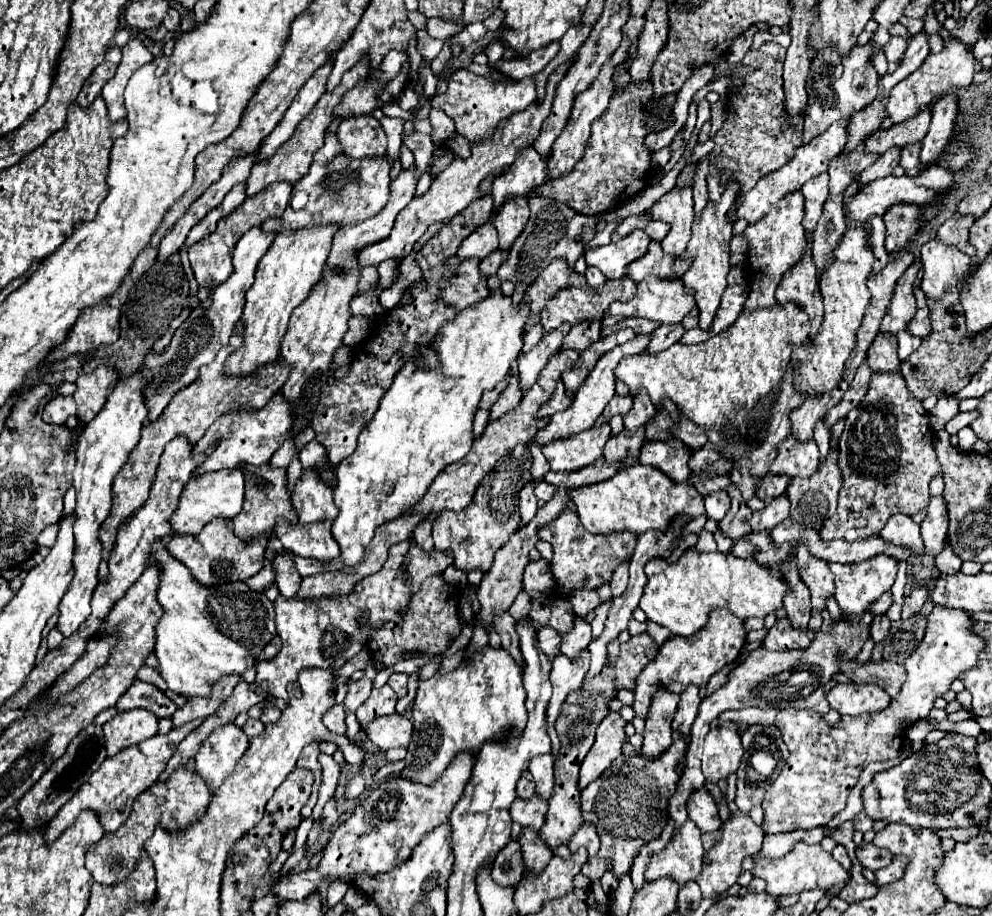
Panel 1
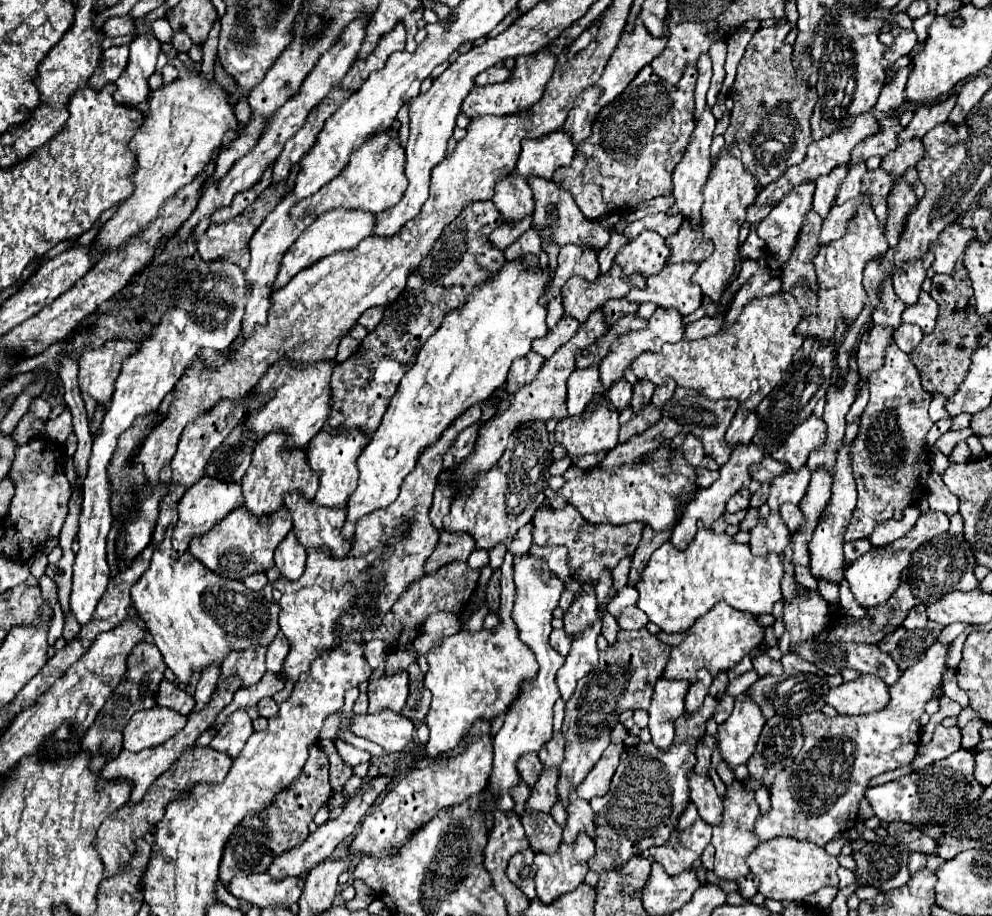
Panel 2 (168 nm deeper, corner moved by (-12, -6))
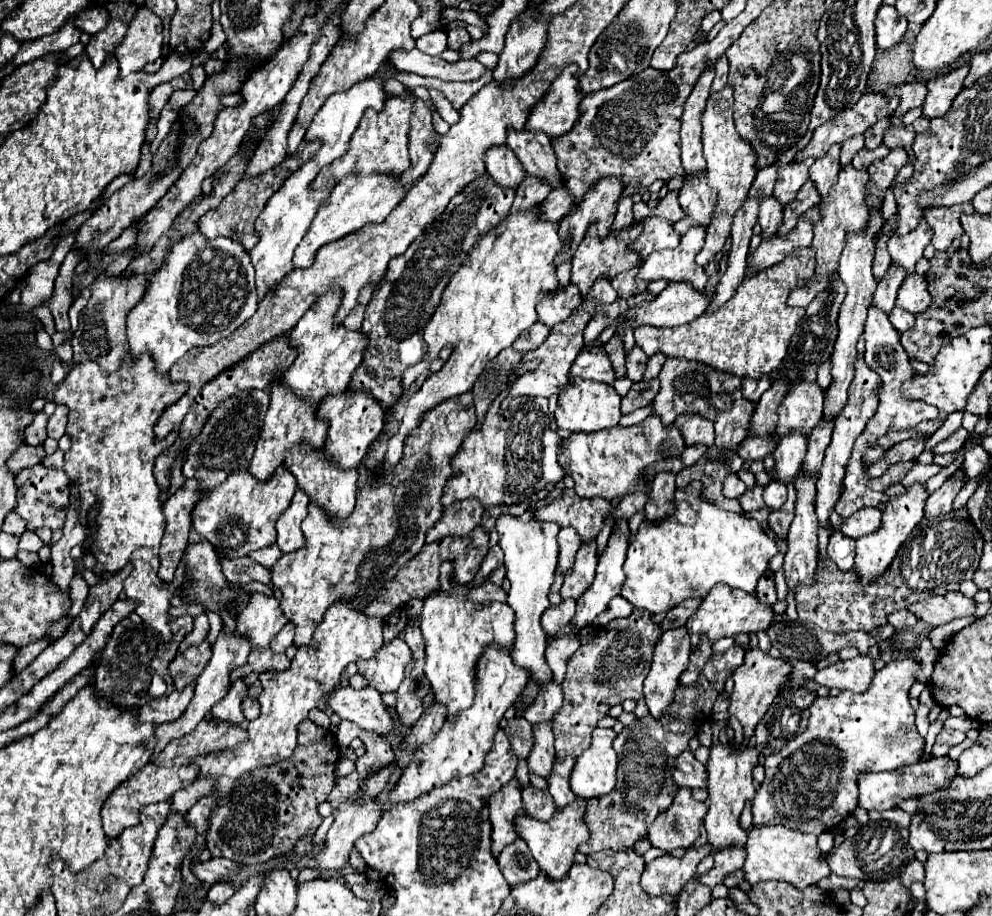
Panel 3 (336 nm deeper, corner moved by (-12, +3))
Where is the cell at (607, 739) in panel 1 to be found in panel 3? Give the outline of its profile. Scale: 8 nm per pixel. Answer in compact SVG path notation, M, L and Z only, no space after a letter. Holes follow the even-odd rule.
M595 729L591 747L575 759L571 771L571 791L577 797L593 799L613 791L617 781L617 753L611 747L617 733L613 729Z

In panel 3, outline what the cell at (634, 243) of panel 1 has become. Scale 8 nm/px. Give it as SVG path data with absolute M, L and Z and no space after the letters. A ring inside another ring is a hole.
M647 217L641 221L643 233L635 241L635 249L641 257L647 257L653 251L675 249L679 245L681 235L673 229L673 223L663 217Z

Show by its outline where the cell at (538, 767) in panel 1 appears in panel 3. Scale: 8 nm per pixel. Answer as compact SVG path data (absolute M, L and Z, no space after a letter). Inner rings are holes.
M555 681L543 683L539 687L539 695L537 699L525 709L523 717L529 723L541 723L541 721L551 721L555 711L559 709L559 705L563 703L563 691L561 685Z

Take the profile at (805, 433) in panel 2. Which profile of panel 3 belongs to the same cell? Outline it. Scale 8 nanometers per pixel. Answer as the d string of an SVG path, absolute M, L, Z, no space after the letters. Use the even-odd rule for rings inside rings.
M795 381L795 385L789 389L787 397L777 409L777 435L785 437L791 431L801 431L803 435L809 435L823 417L823 399L825 391L817 385L817 381Z

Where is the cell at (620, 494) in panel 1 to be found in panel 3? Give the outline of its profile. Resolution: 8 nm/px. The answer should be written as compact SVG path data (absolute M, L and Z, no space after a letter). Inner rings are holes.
M649 415L631 427L609 427L593 433L573 433L561 441L559 463L575 481L575 491L581 497L625 497L631 489L651 489L651 483L641 477L641 471L665 457L679 457L685 441L677 427L665 427L657 415Z

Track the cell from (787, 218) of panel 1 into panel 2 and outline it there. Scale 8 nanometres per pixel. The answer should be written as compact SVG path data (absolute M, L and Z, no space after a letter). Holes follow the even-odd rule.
M805 182L803 186L795 186L791 194L787 194L779 206L775 206L765 220L759 222L757 234L767 244L767 250L773 252L779 266L785 268L787 260L791 258L801 226L805 222L807 212L811 210L815 184Z

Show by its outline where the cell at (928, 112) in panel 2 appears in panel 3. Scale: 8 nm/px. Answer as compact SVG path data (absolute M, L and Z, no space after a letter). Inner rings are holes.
M963 65L959 69L953 69L941 77L929 79L927 81L927 99L923 103L923 117L933 119L933 117L943 117L953 99L959 95L959 91L963 89L963 81L969 73L969 65Z

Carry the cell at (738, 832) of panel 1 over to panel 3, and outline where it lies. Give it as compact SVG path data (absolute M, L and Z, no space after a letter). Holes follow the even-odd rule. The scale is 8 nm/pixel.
M713 743L711 745L711 755L707 761L707 775L709 775L709 811L705 817L705 829L707 829L707 839L713 845L713 849L723 849L729 845L741 845L745 847L747 841L747 831L739 827L739 817L743 811L743 805L747 799L753 799L755 795L755 785L751 771L757 765L759 751L753 747L733 751L731 745L723 743Z

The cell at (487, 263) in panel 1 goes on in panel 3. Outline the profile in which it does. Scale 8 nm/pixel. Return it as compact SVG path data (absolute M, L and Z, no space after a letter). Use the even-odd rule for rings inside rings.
M565 185L553 189L547 199L541 203L541 217L545 219L551 219L551 221L559 221L563 219L573 207L573 197L571 193L567 191Z

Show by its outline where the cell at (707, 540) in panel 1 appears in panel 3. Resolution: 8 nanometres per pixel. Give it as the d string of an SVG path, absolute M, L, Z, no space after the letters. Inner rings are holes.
M711 445L695 465L685 467L677 473L677 487L685 487L691 481L701 481L705 487L703 491L707 491L705 493L707 499L715 501L719 507L725 507L731 511L741 511L737 499L725 501L721 495L721 485L727 475L727 469L731 467L731 457L737 457L737 453L733 449L723 449L723 447Z

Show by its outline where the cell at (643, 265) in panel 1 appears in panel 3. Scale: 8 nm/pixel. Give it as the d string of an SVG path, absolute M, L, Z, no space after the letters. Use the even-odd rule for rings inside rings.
M683 175L683 187L679 189L679 205L685 217L675 223L675 229L683 235L691 225L707 227L715 209L715 191L707 185L707 177Z

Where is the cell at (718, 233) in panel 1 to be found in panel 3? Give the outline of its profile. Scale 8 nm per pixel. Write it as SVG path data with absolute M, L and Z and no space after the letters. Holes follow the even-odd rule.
M731 85L723 87L717 93L711 93L707 99L707 107L701 115L701 125L703 125L703 151L705 151L705 161L707 161L707 179L713 189L719 189L717 195L717 205L713 219L707 227L707 237L705 237L705 247L697 255L697 265L705 267L725 245L725 239L731 233L733 225L733 213L741 207L741 203L747 197L747 191L757 175L757 153L753 151L751 143L745 141L733 123L733 89Z

